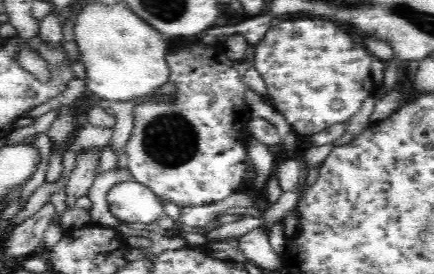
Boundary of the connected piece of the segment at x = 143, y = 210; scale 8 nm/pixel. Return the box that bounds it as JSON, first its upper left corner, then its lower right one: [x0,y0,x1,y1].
[107,179,165,224]

